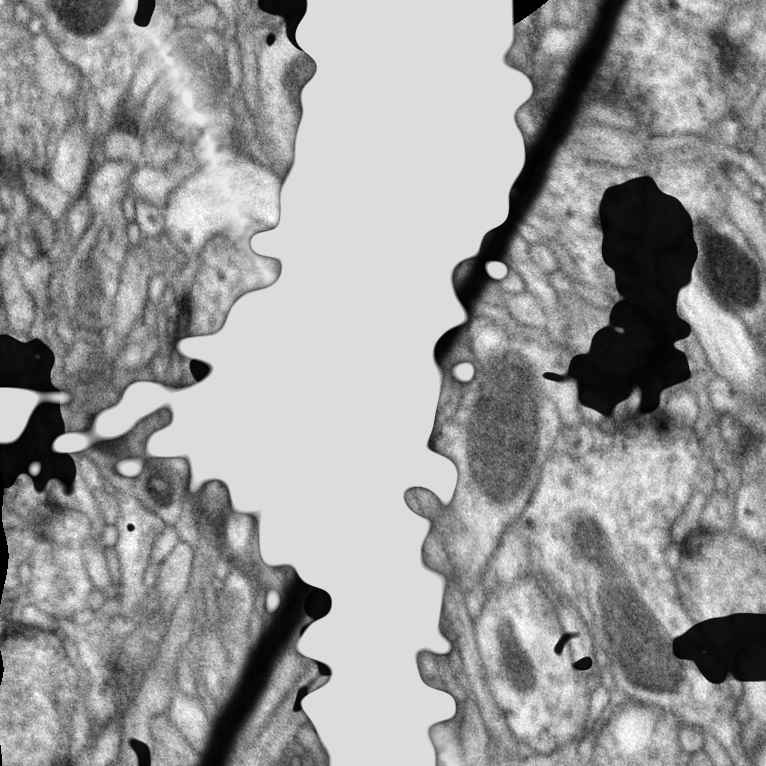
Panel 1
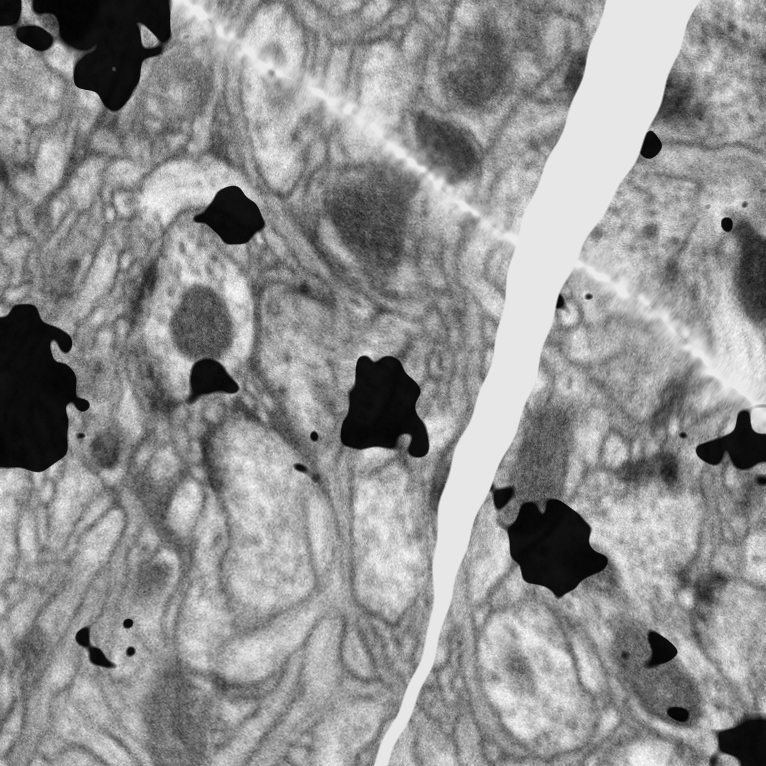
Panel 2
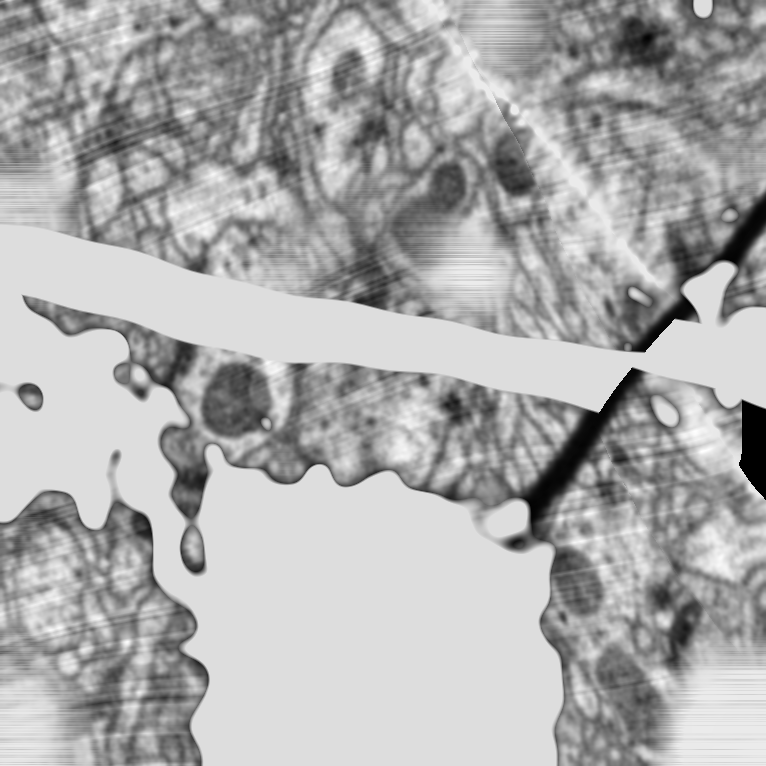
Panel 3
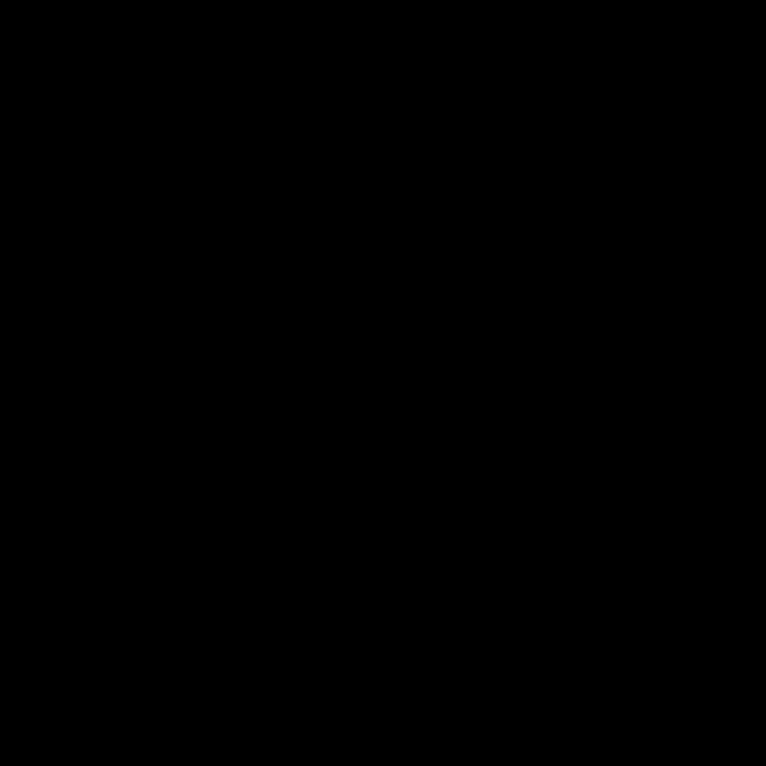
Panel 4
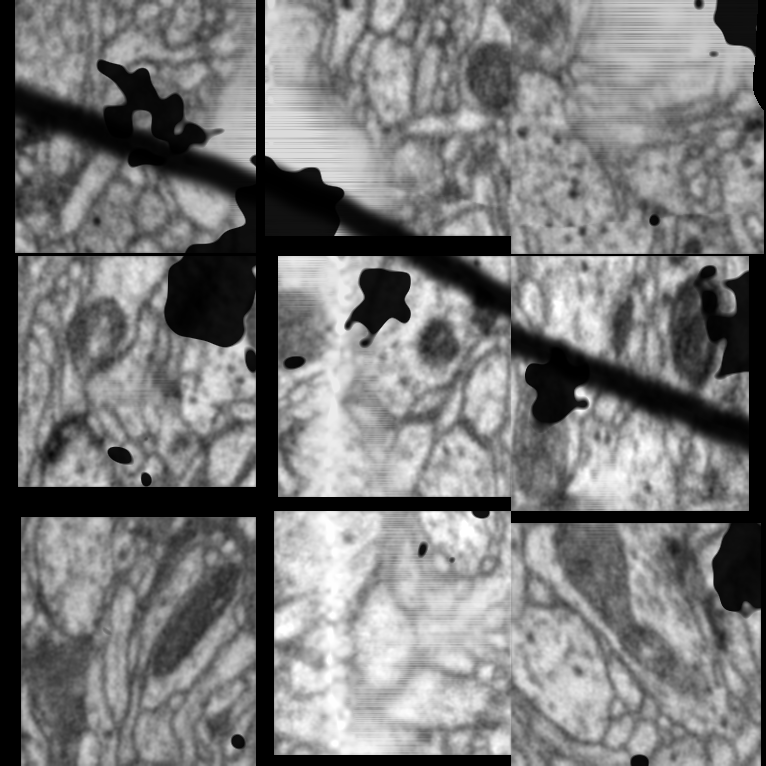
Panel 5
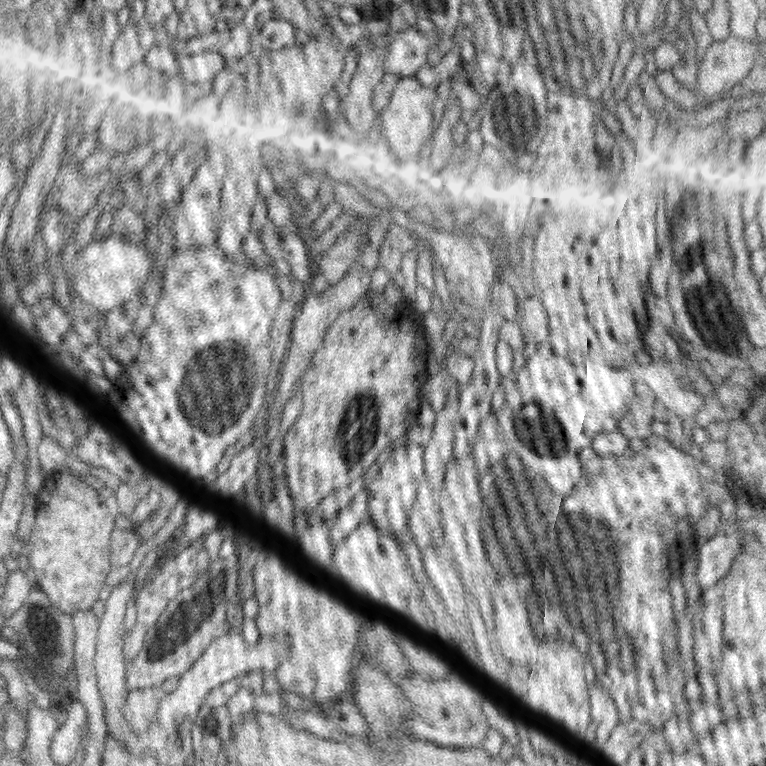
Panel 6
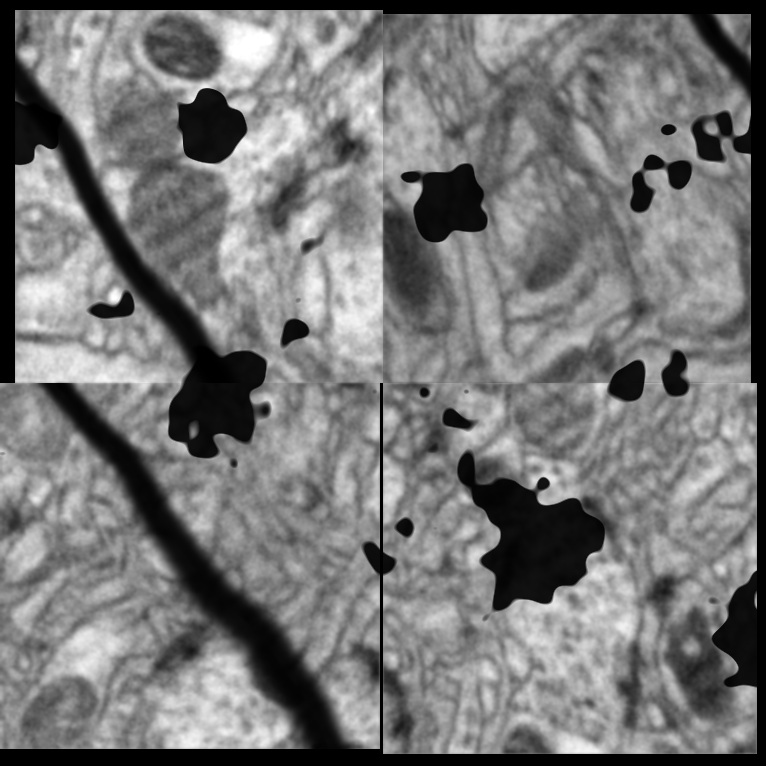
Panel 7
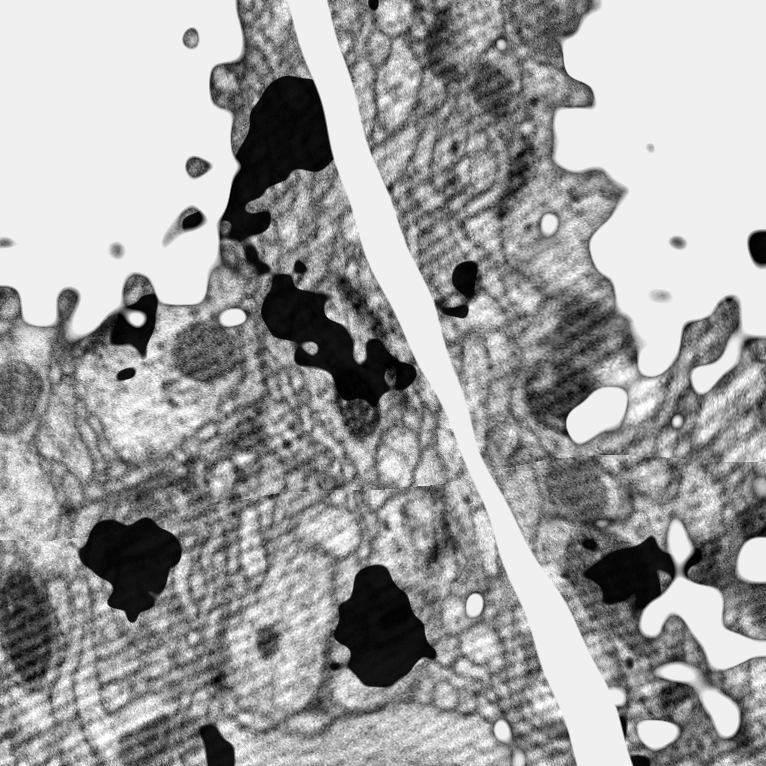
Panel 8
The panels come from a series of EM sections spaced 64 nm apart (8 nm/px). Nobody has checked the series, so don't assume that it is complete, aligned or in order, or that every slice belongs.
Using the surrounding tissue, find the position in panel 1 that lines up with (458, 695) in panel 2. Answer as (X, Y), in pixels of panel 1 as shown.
(463, 693)

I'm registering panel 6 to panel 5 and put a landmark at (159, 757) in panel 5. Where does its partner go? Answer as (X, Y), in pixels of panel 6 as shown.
(150, 738)

